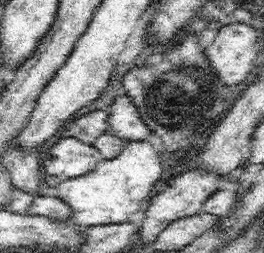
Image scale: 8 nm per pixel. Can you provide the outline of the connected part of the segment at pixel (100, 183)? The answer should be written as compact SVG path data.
M123 140L123 150L117 158L101 160L91 172L75 178L63 178L57 186L57 196L72 210L72 220L83 228L129 222L133 212L151 197L153 184L160 180L161 158L145 141Z

